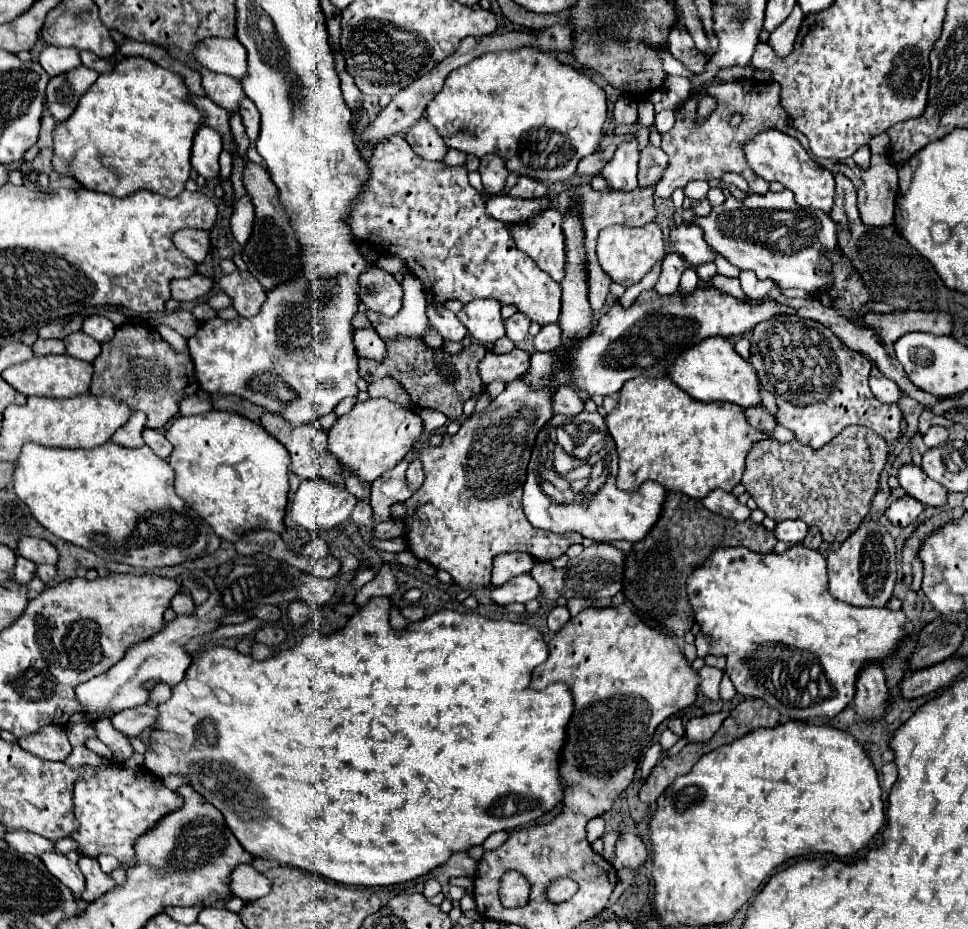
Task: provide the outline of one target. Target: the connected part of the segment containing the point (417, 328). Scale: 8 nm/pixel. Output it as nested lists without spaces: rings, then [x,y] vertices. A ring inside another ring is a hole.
[[[406,271],[404,281],[404,303],[396,317],[384,317],[374,315],[372,311],[366,311],[368,319],[374,321],[374,329],[384,341],[396,341],[400,337],[412,337],[412,339],[424,339],[428,331],[428,315],[426,315],[426,295],[424,287],[420,287],[420,281]]]

